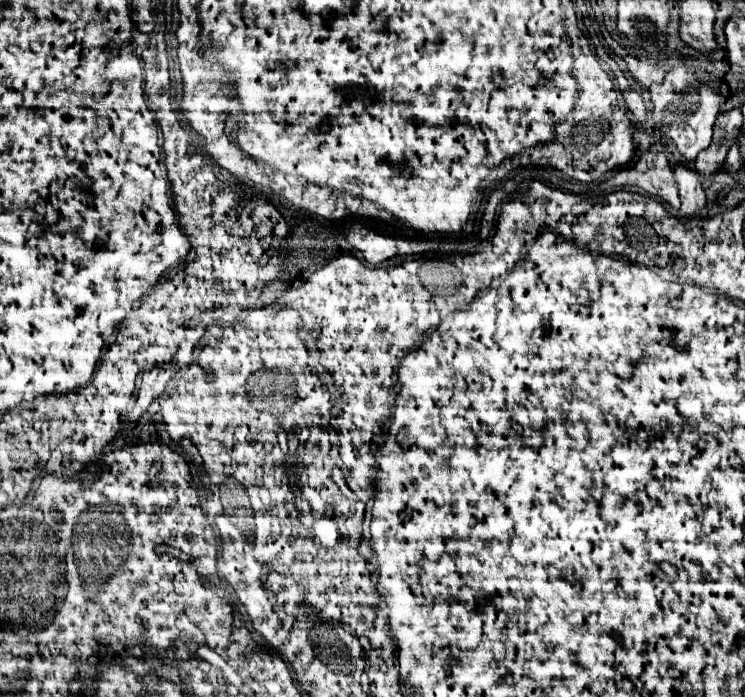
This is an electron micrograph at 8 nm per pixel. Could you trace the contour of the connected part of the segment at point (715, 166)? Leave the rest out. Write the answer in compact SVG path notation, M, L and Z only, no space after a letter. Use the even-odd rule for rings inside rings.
M709 147L705 151L701 151L695 159L695 169L699 175L703 177L713 177L715 173L721 171L723 163L725 163L725 157L727 157L727 149L715 149L715 147Z

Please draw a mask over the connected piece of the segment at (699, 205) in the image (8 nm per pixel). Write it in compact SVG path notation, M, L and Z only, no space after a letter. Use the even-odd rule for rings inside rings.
M685 165L675 167L675 179L677 179L677 191L681 199L681 217L695 217L707 203L705 203L705 191L701 187L699 175L691 173Z

